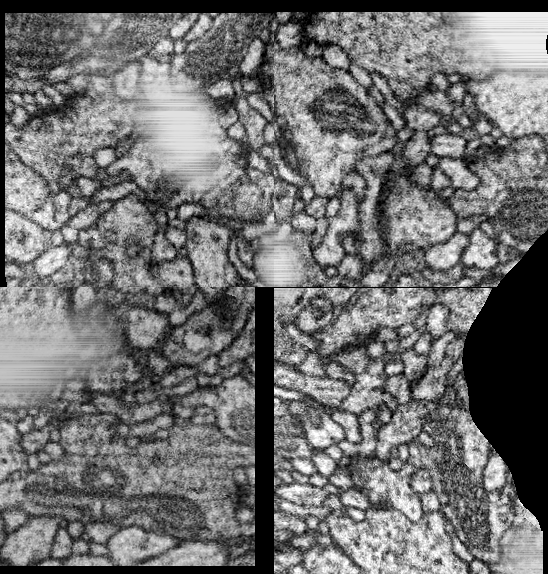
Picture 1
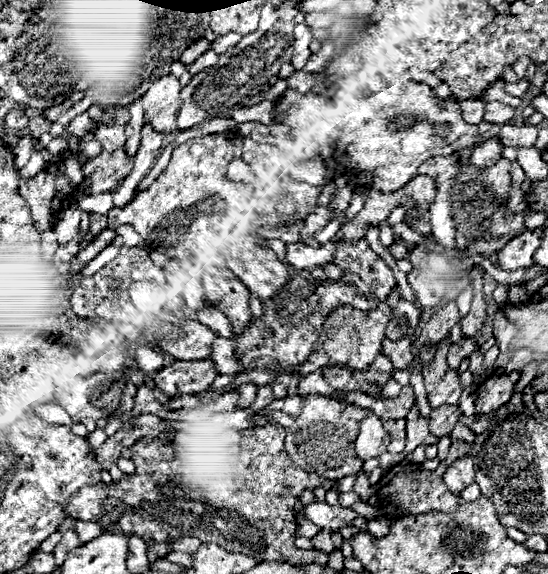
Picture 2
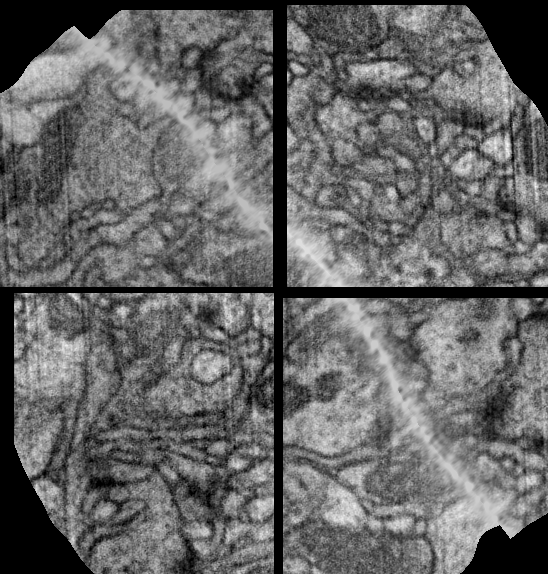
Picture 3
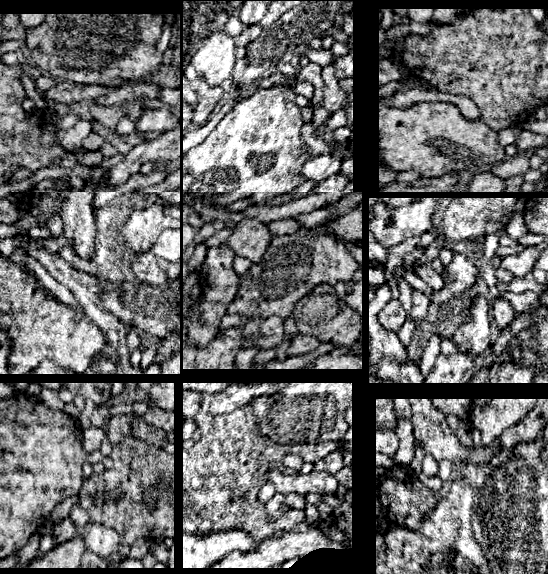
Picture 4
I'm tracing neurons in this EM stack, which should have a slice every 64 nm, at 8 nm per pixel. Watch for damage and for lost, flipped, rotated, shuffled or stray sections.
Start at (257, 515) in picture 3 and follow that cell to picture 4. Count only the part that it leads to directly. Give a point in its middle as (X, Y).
(157, 120)

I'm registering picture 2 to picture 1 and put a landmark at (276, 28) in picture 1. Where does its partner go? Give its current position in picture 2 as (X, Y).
(294, 70)

